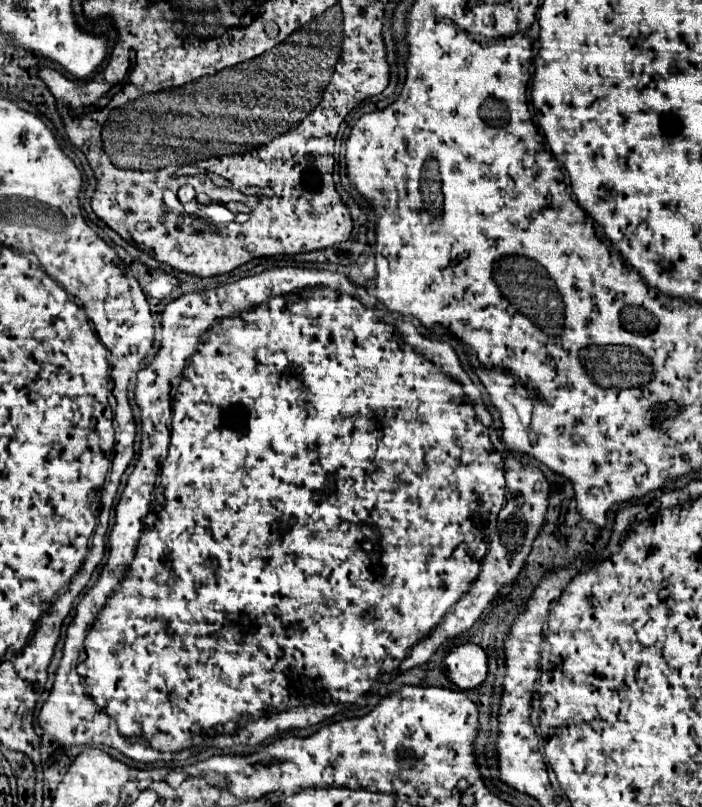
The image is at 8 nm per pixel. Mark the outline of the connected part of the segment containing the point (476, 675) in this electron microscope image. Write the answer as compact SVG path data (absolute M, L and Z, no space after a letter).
M462 644L450 650L444 658L446 676L460 690L474 690L482 684L488 672L488 656L476 644Z

